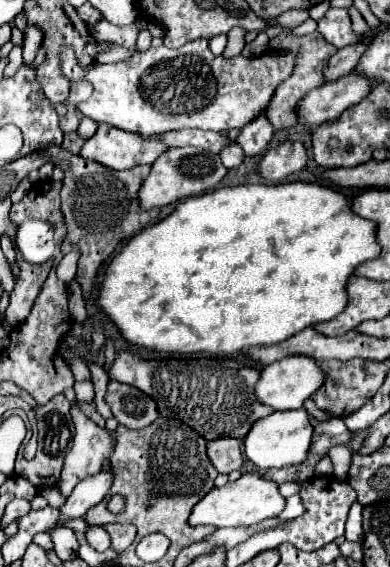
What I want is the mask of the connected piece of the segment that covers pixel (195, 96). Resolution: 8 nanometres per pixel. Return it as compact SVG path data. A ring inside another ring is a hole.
M191 40L177 50L169 50L165 46L149 48L147 52L135 52L125 62L93 64L91 68L77 66L73 50L63 48L61 68L69 80L87 80L93 84L93 96L77 104L77 110L83 116L89 116L91 120L99 124L109 124L127 132L143 132L145 136L151 136L151 134L163 134L163 132L181 130L181 128L201 128L201 130L223 132L223 130L247 126L263 110L267 110L267 104L271 102L271 96L275 94L275 88L283 80L287 80L287 76L291 76L295 68L295 56L299 54L291 50L269 50L253 58L245 58L243 54L225 58L225 56L215 56L209 50L207 40Z

